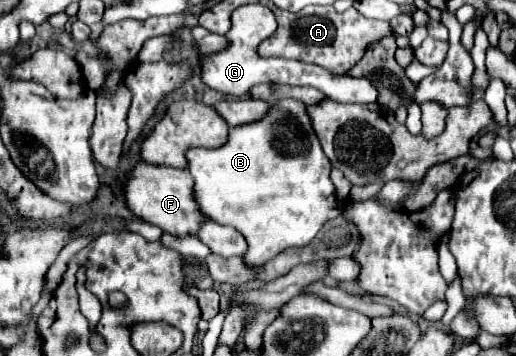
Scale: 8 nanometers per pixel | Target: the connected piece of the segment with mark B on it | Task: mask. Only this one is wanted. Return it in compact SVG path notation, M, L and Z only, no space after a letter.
M272 100L268 116L262 116L260 120L256 120L256 124L240 124L236 128L230 128L228 140L220 148L190 148L186 160L186 170L194 180L192 194L200 212L204 212L206 218L218 224L236 228L244 236L244 240L248 240L248 252L244 252L242 258L248 268L264 268L268 260L272 260L286 248L292 248L294 244L308 246L318 230L342 212L342 202L336 198L334 184L330 180L332 164L324 156L306 106L300 104L300 100Z

